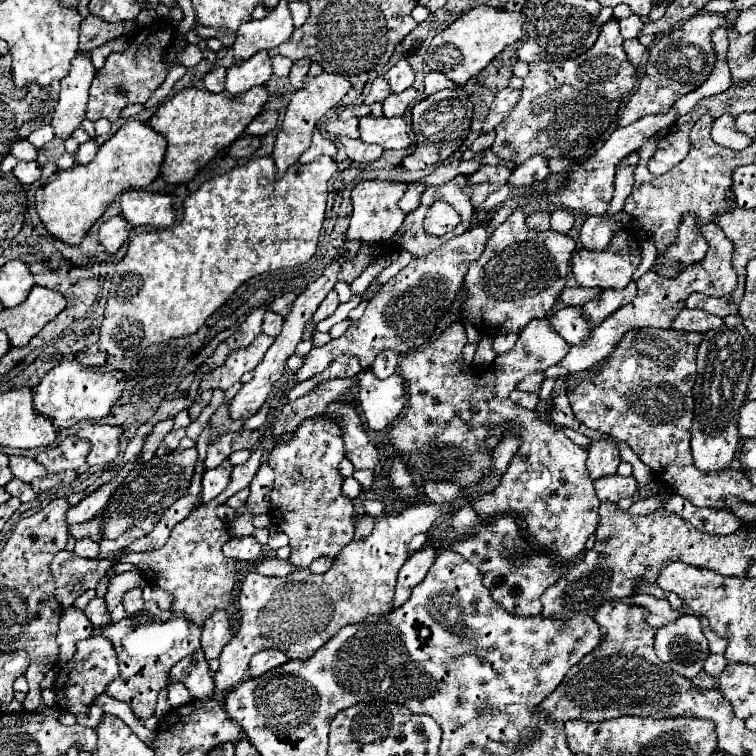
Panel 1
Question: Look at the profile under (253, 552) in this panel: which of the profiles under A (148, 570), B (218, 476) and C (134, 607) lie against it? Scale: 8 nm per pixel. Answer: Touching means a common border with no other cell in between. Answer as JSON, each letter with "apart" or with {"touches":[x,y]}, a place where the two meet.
{"A":{"touches":[224,553]},"B":"apart","C":"apart"}

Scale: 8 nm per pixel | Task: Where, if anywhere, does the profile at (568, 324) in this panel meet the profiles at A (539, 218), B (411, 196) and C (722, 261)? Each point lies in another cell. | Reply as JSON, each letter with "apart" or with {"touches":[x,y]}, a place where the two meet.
{"A":"apart","B":"apart","C":{"touches":[585,338]}}

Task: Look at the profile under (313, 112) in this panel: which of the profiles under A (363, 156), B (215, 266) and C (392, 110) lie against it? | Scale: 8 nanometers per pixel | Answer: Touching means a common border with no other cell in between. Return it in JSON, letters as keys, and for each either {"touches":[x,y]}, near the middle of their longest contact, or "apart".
{"A":"apart","B":{"touches":[275,168]},"C":"apart"}

